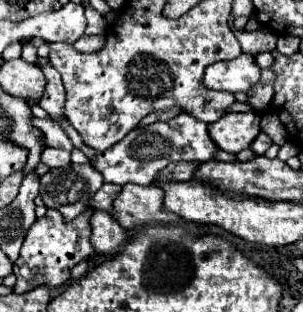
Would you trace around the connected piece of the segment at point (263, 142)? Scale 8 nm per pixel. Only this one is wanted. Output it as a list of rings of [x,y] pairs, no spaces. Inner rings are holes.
[[[259,133],[259,135],[257,135],[257,139],[251,143],[251,147],[249,147],[249,149],[251,149],[255,155],[263,155],[269,147],[271,147],[271,139],[269,139],[269,135]]]

